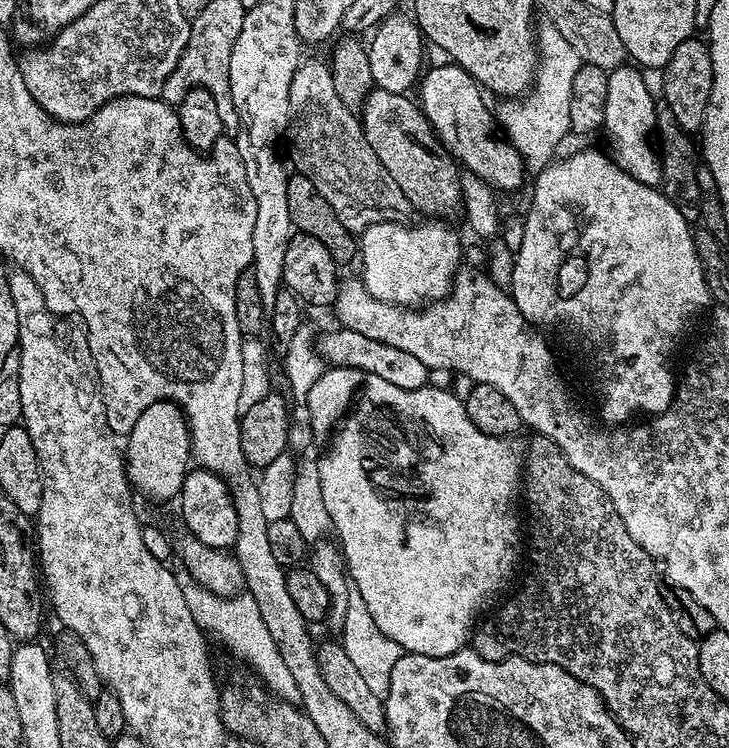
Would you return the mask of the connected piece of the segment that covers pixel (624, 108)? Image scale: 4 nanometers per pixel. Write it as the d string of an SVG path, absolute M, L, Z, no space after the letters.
M628 62L608 72L606 118L602 132L603 135L608 135L606 148L613 162L638 182L655 188L662 181L660 156L654 147L658 100L652 97L652 92L648 89L648 80L643 75L647 76L639 67Z

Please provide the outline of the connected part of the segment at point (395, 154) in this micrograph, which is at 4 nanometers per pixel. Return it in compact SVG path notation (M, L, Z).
M373 87L358 115L370 150L378 154L378 162L386 166L386 174L398 182L398 190L406 194L415 211L425 212L428 218L444 218L448 208L461 203L461 169L451 156L438 150L436 133L413 97L400 90Z

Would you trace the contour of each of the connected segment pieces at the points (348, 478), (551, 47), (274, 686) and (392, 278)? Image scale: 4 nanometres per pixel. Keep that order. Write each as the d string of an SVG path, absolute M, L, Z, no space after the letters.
M332 366L325 370L318 382L314 382L306 407L312 432L316 435L317 442L324 447L318 453L318 474L322 478L322 498L332 519L334 536L340 551L344 553L351 583L358 594L362 594L362 602L366 602L366 610L370 612L378 630L393 639L404 652L427 656L449 656L459 652L471 641L478 621L489 611L488 603L507 586L516 563L519 560L521 563L522 560L522 520L521 517L520 520L516 517L516 512L512 509L512 495L515 492L517 495L522 488L521 449L519 452L512 445L511 439L482 434L482 430L478 430L474 422L470 422L470 414L466 414L464 402L449 389L425 386L418 390L402 390L402 386L394 386L394 382L378 378L378 374L370 374L357 368Z
M541 23L534 32L538 63L536 79L530 91L519 99L508 98L498 108L498 124L504 127L503 135L519 150L529 169L539 170L553 163L557 155L556 147L564 140L564 135L572 132L570 126L570 89L574 83L574 74L578 74L582 63L578 50L558 34L550 23Z
M191 578L183 581L182 594L186 594L186 606L190 606L190 614L194 618L194 622L205 634L213 641L215 641L214 639L221 640L248 667L245 669L251 670L260 677L269 692L279 696L282 700L299 701L299 690L294 684L293 675L282 662L278 646L271 638L265 623L262 622L258 602L254 602L252 596L247 594L216 596Z
M389 222L387 224L372 224L369 228L365 228L358 236L358 265L360 264L360 272L358 272L359 279L363 280L366 290L375 300L382 302L390 302L391 304L400 304L403 308L411 308L413 306L423 306L431 304L433 300L441 300L443 296L448 295L452 289L452 281L456 278L456 273L462 267L460 261L460 240L456 237L456 232L452 228L447 228L444 222L424 222L421 228L404 228L403 223Z

